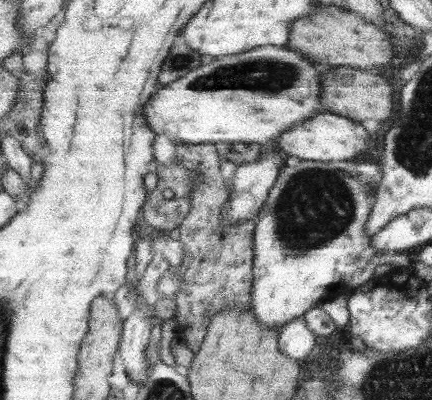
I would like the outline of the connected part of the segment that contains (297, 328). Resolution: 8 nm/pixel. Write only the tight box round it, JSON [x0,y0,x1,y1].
[279,316,318,362]

